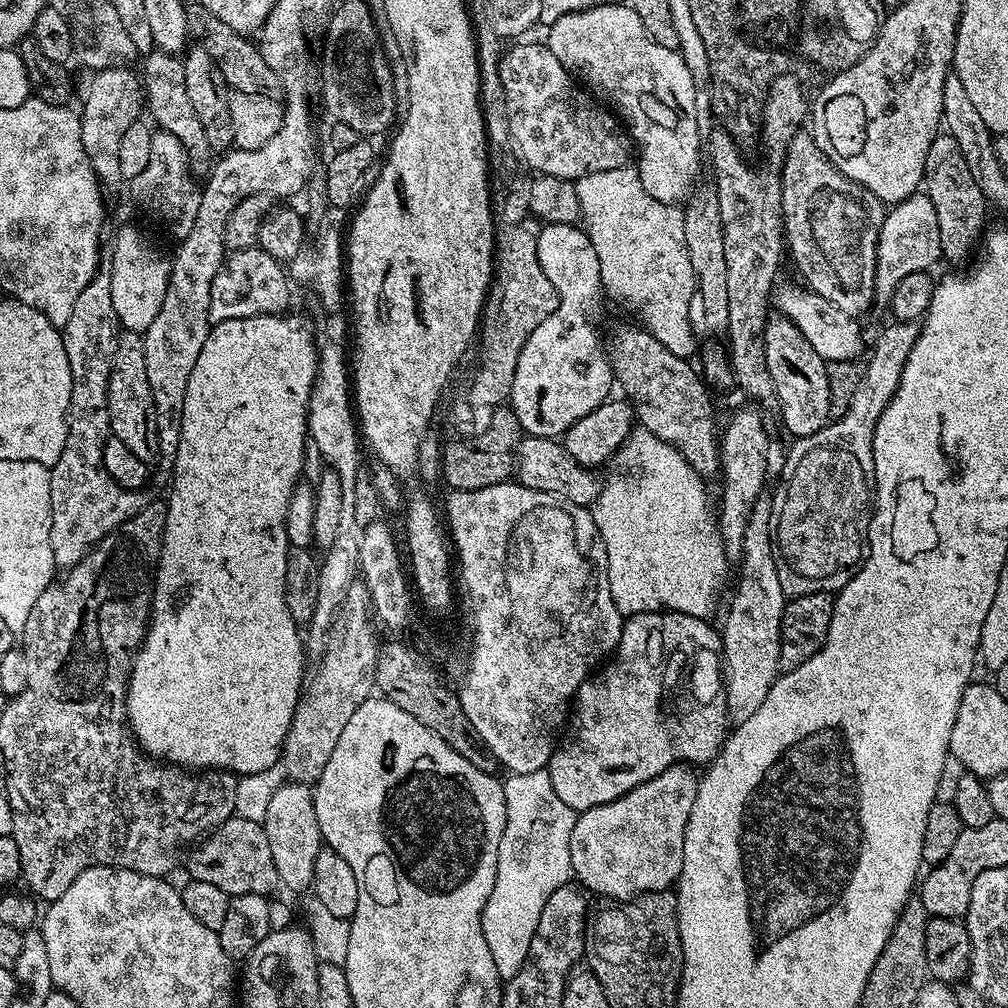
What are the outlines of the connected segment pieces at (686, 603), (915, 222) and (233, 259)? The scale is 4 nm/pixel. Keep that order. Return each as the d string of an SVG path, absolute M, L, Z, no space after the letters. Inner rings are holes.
M639 426L633 427L632 433L626 438L626 442L616 451L614 464L617 464L620 468L625 468L628 471L628 476L612 476L609 478L608 484L606 480L594 505L594 515L602 542L606 546L606 558L612 577L612 597L618 606L618 610L625 617L633 616L639 612L681 612L701 618L711 617L712 607L716 604L716 595L719 594L720 587L724 584L724 575L730 571L730 565L724 553L717 521L714 519L713 513L712 516L708 513L708 492L704 489L705 481L685 462L678 449L662 442L657 436Z
M920 190L907 196L902 202L891 205L885 211L882 230L878 234L876 247L876 291L875 299L891 305L894 286L906 278L906 274L927 272L942 260L940 251L940 235L938 234L938 218L934 210L934 202Z
M259 246L255 248L237 248L225 259L210 286L209 325L221 324L234 318L251 316L275 316L283 313L292 300L292 288L289 273L285 267L266 254Z

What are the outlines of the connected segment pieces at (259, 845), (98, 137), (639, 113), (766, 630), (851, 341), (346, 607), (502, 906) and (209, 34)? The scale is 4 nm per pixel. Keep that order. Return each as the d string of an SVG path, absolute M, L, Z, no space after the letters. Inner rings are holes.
M238 815L230 817L220 828L215 828L199 841L198 846L187 853L186 864L187 860L187 875L191 879L214 882L214 886L218 886L218 890L230 898L242 894L271 897L272 891L281 887L278 870L274 870L274 857L270 854L270 842L266 842L263 823L246 821Z
M128 66L99 69L93 75L96 77L93 78L92 85L84 96L84 112L79 113L82 146L88 159L92 161L97 180L105 185L121 179L118 146L122 143L122 134L126 134L126 129L141 119L142 84L137 73L135 76L130 69Z
M609 2L588 8L585 12L571 12L558 18L558 22L551 24L547 32L546 43L554 58L558 58L558 62L562 62L562 66L581 81L588 80L587 87L599 93L615 109L630 133L631 143L640 147L638 175L646 194L663 204L683 205L697 187L696 171L700 168L700 154L702 158L702 132L700 136L700 124L696 121L698 89L679 51L654 43L642 26L642 18L638 18L627 3Z
M765 494L754 502L750 518L746 518L746 538L742 538L742 558L738 565L740 577L736 580L736 593L728 604L724 628L720 632L722 667L726 710L733 725L746 722L762 706L770 686L781 675L780 623L786 597L782 582L778 582L778 566L772 549L772 498Z
M782 284L774 292L775 311L781 316L788 317L790 322L794 322L794 326L798 326L798 330L802 330L802 334L806 334L806 342L810 342L810 346L814 346L814 351L825 362L851 360L859 357L860 351L862 351L861 353L865 351L864 340L860 337L859 323L861 321L857 317L838 310L838 306L834 306L834 302L822 298L807 286L799 288L796 284Z
M363 582L352 583L327 635L327 648L319 661L320 669L313 680L311 677L306 695L297 702L292 725L284 739L282 761L289 781L315 785L322 770L326 770L326 762L330 762L330 754L334 754L334 746L338 746L346 722L350 722L354 710L373 695L378 643L372 624L368 586Z
M548 771L507 778L503 781L506 830L502 830L502 842L498 842L498 874L486 910L482 910L482 934L486 934L486 946L490 946L494 966L504 982L514 979L528 963L530 942L538 930L546 898L573 879L570 834L574 834L578 815L554 794Z
M194 2L187 5L187 10L189 33L195 39L197 36L200 39L197 40L199 47L204 48L206 54L210 54L210 58L214 58L214 63L218 66L218 70L222 70L222 76L231 91L258 94L262 98L283 101L282 78L278 78L278 74L274 74L274 70L270 70L270 66L266 66L259 47L249 37L230 30L230 26L226 22L222 22L222 18L210 14L210 10L206 10Z

